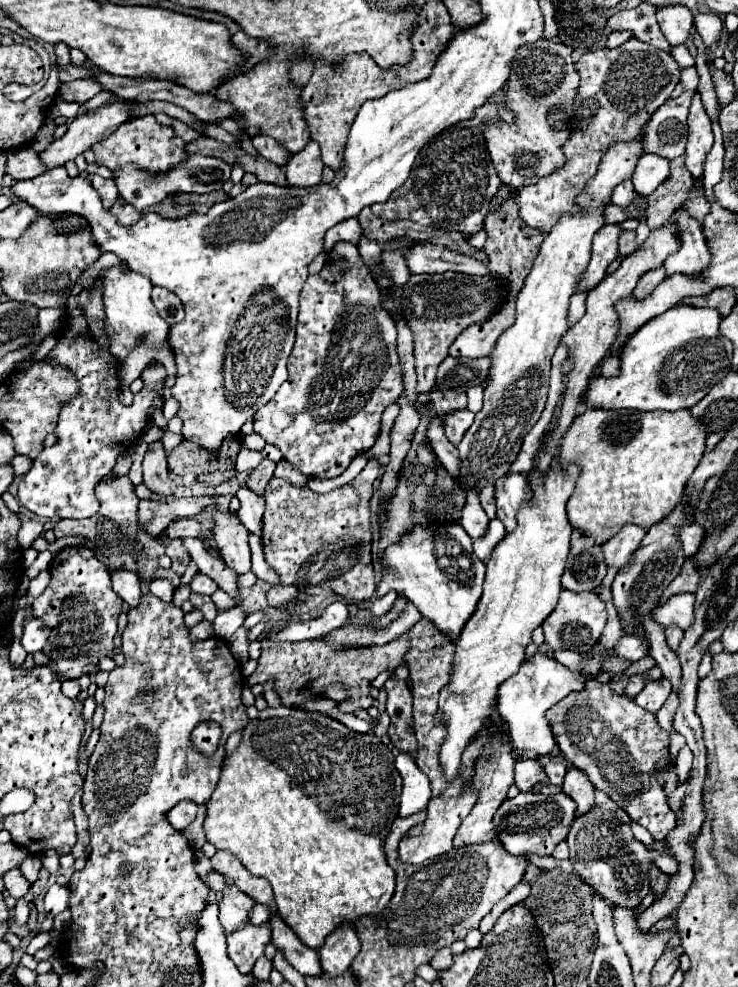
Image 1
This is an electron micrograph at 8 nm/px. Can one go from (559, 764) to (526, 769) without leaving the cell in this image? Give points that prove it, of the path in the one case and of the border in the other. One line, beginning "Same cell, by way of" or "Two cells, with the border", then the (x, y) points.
Two cells, with the border (540, 759), (541, 768), (543, 769), (543, 772), (546, 774), (548, 781)

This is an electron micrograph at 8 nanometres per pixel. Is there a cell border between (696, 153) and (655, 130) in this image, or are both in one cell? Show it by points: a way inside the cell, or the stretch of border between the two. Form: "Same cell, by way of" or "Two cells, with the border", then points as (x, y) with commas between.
Two cells, with the border (684, 157), (686, 145), (688, 142), (687, 122), (688, 115), (690, 112), (690, 103), (692, 103), (694, 95), (697, 95), (698, 93)

